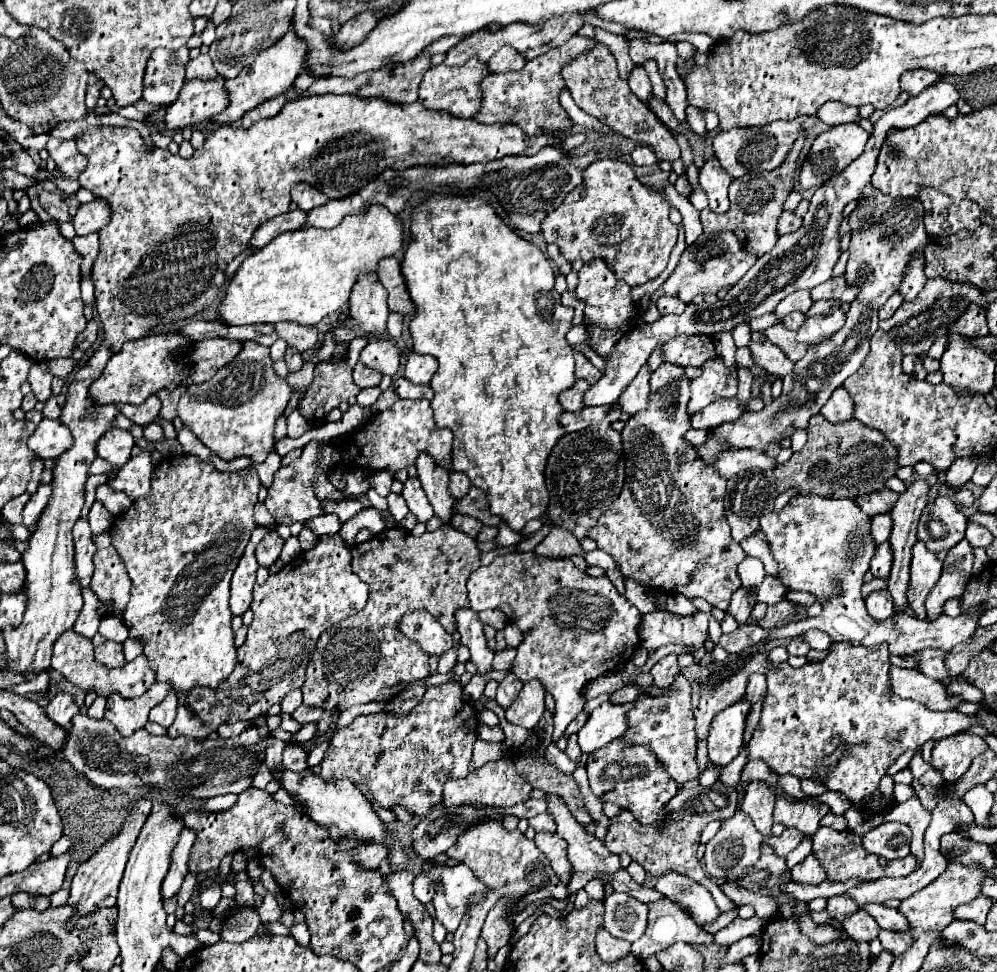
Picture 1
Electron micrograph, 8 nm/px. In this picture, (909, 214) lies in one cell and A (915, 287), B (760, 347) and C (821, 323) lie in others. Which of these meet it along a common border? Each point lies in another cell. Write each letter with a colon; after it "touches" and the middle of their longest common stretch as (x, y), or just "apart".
A: touches (905, 267)
B: touches (790, 372)
C: touches (832, 334)

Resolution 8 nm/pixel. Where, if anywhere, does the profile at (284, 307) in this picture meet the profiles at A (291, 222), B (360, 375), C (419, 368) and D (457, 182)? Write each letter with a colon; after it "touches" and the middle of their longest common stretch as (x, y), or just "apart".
A: touches (281, 234)
B: apart
C: apart
D: touches (353, 214)

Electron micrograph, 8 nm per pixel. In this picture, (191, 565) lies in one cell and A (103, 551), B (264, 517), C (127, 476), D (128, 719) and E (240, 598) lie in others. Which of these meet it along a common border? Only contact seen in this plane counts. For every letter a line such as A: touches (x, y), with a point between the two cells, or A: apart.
A: touches (125, 570)
B: touches (253, 514)
C: touches (149, 486)
D: touches (166, 683)
E: touches (234, 570)

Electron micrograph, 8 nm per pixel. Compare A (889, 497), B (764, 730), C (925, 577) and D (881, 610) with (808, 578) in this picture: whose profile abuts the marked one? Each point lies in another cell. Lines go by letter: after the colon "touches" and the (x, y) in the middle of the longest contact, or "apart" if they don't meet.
A: touches (861, 509)
B: touches (863, 645)
C: touches (921, 619)
D: touches (872, 616)

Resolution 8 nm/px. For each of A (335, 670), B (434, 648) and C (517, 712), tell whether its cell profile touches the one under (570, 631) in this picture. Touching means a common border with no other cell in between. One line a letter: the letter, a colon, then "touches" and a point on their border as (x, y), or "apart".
A: touches (466, 586)
B: apart
C: touches (538, 681)

